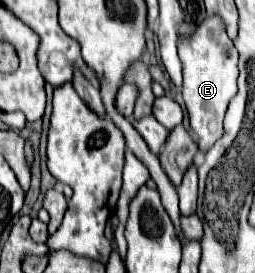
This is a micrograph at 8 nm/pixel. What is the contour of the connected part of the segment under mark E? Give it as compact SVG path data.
M218 16L206 18L190 38L182 38L178 42L180 58L184 64L184 86L182 98L186 106L186 114L190 120L190 128L196 134L196 144L200 152L206 152L214 146L216 140L224 134L224 114L230 100L236 96L236 78L238 78L238 52L232 40L226 34L224 24Z

